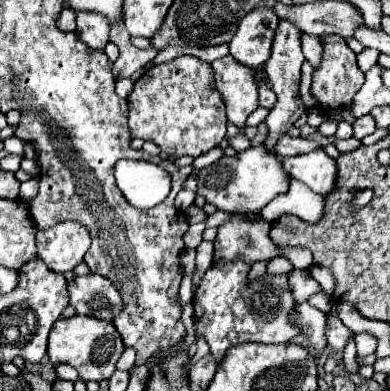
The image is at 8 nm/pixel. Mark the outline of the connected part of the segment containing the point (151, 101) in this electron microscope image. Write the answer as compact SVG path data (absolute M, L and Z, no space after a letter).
M182 55L182 57L176 57L176 59L168 61L168 63L160 63L160 65L150 67L150 69L134 83L134 89L132 89L132 93L128 95L128 125L130 125L132 137L140 137L140 139L144 139L144 141L156 143L166 157L182 157L182 155L200 157L200 155L208 153L212 147L216 147L216 145L226 137L226 125L228 125L228 119L226 119L226 103L222 101L222 95L218 93L218 89L212 87L212 83L214 83L212 65L206 63L206 61L202 61L202 59L196 59L196 57L192 57L192 55Z

